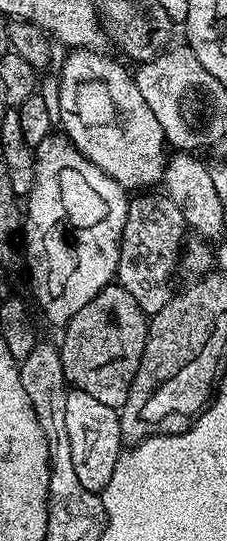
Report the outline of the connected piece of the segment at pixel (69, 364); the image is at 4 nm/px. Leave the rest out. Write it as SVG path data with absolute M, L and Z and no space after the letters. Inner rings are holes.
M111 282L76 318L72 318L66 325L60 343L62 354L62 365L66 375L66 383L70 388L79 388L84 390L84 394L92 394L99 402L104 402L104 406L112 406L121 410L124 402L128 402L128 390L132 390L132 382L136 378L136 370L140 366L140 358L144 354L144 342L146 341L146 330L148 327L148 317L146 313L136 306L136 298L128 294L122 285L117 282Z

